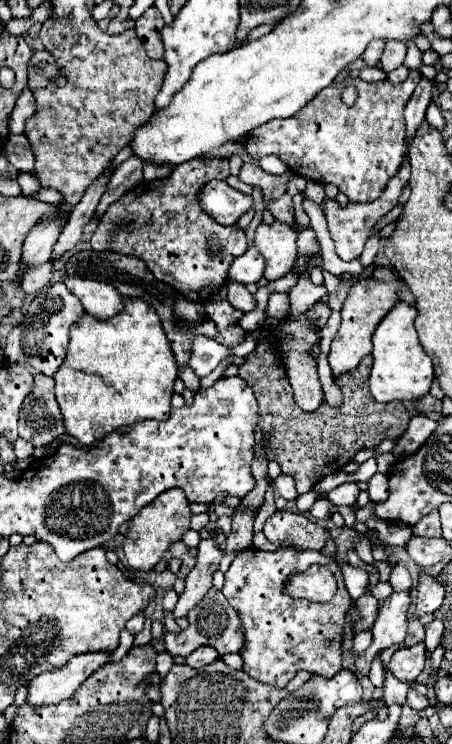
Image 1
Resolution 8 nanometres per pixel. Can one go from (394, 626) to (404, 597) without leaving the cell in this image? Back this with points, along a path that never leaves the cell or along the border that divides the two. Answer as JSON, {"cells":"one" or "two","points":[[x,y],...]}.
{"cells":"one","points":[[395,612]]}

